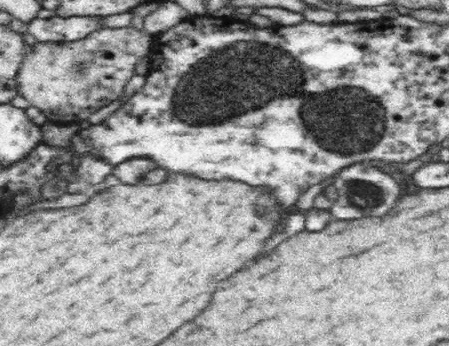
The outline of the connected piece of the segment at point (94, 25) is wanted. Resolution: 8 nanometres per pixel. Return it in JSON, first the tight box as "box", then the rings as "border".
{"box":[27,16,103,43],"border":[[[100,16],[38,18],[27,25],[38,43],[69,43],[83,39],[88,33],[103,27]]]}

